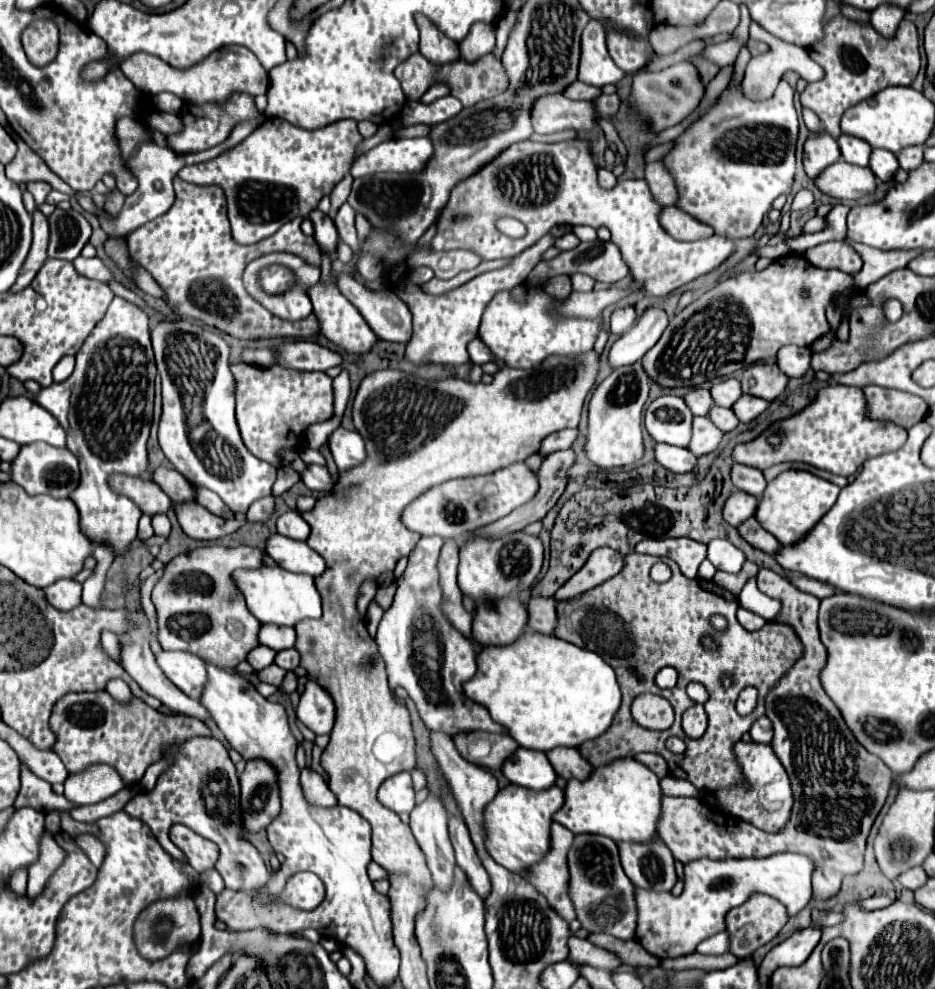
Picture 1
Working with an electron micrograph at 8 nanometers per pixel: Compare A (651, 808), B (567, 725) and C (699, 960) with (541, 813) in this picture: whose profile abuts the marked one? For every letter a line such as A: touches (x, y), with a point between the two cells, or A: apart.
A: touches (562, 805)
B: apart
C: apart

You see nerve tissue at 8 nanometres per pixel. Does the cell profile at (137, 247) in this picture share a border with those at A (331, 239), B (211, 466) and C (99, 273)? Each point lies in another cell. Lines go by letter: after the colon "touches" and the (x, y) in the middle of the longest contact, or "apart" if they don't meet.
A: touches (318, 244)
B: touches (201, 323)
C: apart

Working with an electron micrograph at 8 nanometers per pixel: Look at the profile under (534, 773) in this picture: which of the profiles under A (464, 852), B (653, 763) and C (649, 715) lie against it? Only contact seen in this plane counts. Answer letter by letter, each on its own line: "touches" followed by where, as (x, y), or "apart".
A: apart
B: apart
C: apart

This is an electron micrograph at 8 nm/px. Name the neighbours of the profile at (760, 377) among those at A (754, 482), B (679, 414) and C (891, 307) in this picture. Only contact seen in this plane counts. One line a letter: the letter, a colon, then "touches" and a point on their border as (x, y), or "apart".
A: apart
B: apart
C: apart

